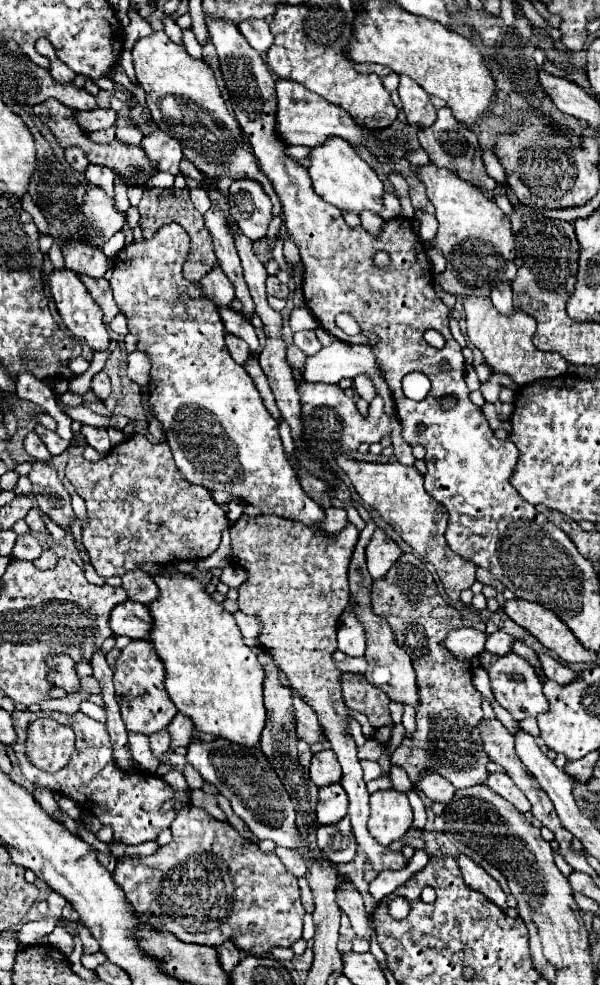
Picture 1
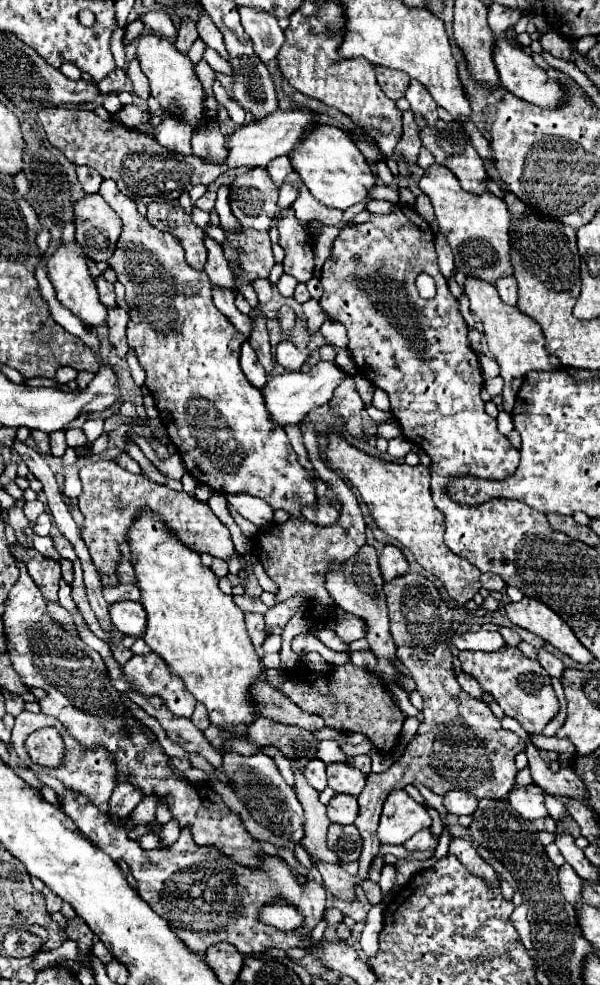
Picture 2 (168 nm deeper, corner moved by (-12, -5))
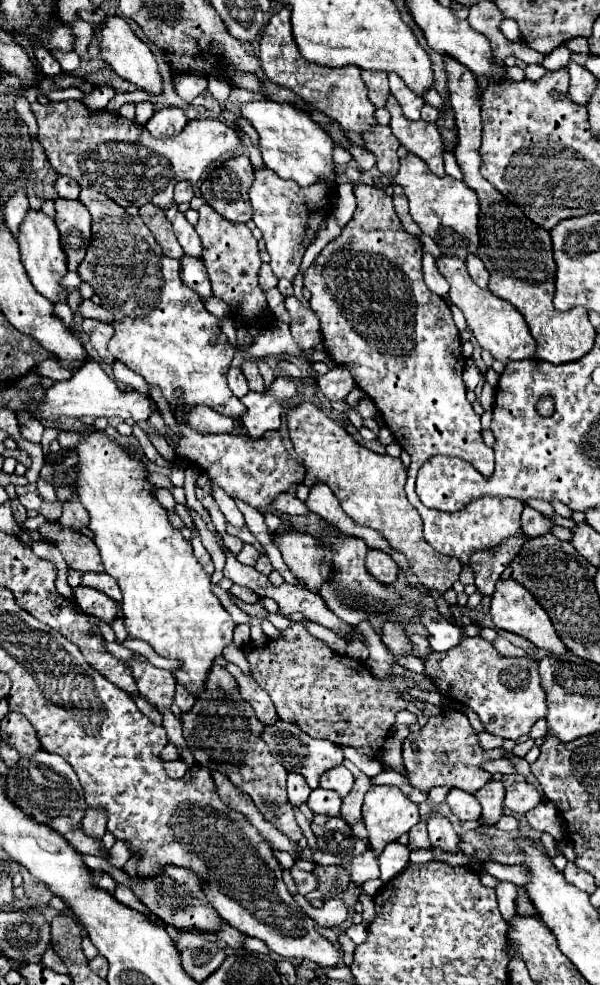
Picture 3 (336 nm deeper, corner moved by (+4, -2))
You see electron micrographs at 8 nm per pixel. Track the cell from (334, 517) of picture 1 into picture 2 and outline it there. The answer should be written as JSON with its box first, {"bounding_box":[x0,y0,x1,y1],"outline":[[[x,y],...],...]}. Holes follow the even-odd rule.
{"bounding_box":[302,505,340,527],"outline":[[[318,505],[316,509],[304,507],[304,509],[302,509],[302,515],[304,515],[308,521],[312,521],[312,523],[316,523],[316,525],[320,525],[320,527],[334,525],[334,523],[340,519],[340,511],[338,511],[334,505]]]}

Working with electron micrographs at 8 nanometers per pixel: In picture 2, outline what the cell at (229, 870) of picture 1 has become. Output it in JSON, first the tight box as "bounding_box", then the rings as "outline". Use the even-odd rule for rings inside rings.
{"bounding_box":[62,791,326,957],"outline":[[[68,791],[62,797],[62,809],[96,847],[100,847],[112,859],[124,859],[128,863],[132,875],[136,877],[138,895],[162,919],[166,919],[184,945],[200,957],[204,957],[208,947],[220,941],[232,943],[244,955],[264,953],[272,947],[284,951],[292,947],[304,947],[310,941],[310,931],[322,921],[326,911],[326,889],[316,881],[306,881],[300,885],[290,865],[280,857],[262,853],[258,867],[242,867],[214,847],[196,845],[188,829],[180,833],[180,839],[172,847],[144,851],[136,841],[126,837],[124,827],[114,825],[108,815],[102,815],[88,801],[88,797]],[[228,887],[234,889],[234,901],[226,897]],[[274,897],[284,897],[288,903],[296,905],[300,913],[304,913],[304,925],[300,925],[300,929],[284,933],[282,929],[272,929],[272,925],[264,925],[258,919],[260,909],[268,905],[268,901],[274,901]]]}

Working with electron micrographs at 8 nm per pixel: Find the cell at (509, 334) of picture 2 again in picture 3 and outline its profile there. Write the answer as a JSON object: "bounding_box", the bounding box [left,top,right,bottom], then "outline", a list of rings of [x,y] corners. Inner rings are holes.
{"bounding_box":[436,254,536,364],"outline":[[[442,254],[436,260],[436,266],[442,272],[442,276],[450,282],[448,296],[462,310],[462,314],[464,314],[474,338],[482,346],[482,350],[488,350],[502,364],[508,364],[514,360],[526,360],[526,358],[532,358],[536,354],[536,342],[526,326],[526,320],[510,302],[494,296],[490,290],[480,290],[480,286],[476,286],[472,282],[472,278],[468,278],[466,266],[458,258]]]}

